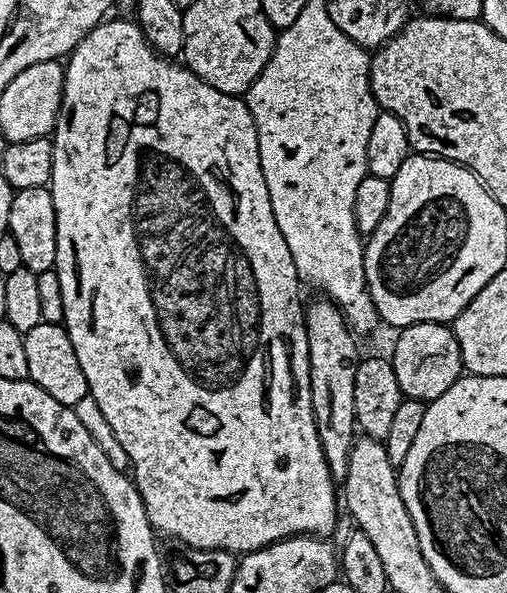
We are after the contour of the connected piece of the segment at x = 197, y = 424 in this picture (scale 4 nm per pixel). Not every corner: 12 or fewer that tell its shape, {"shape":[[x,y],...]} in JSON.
{"shape":[[65,61],[62,324],[156,534],[335,525],[246,100]]}

